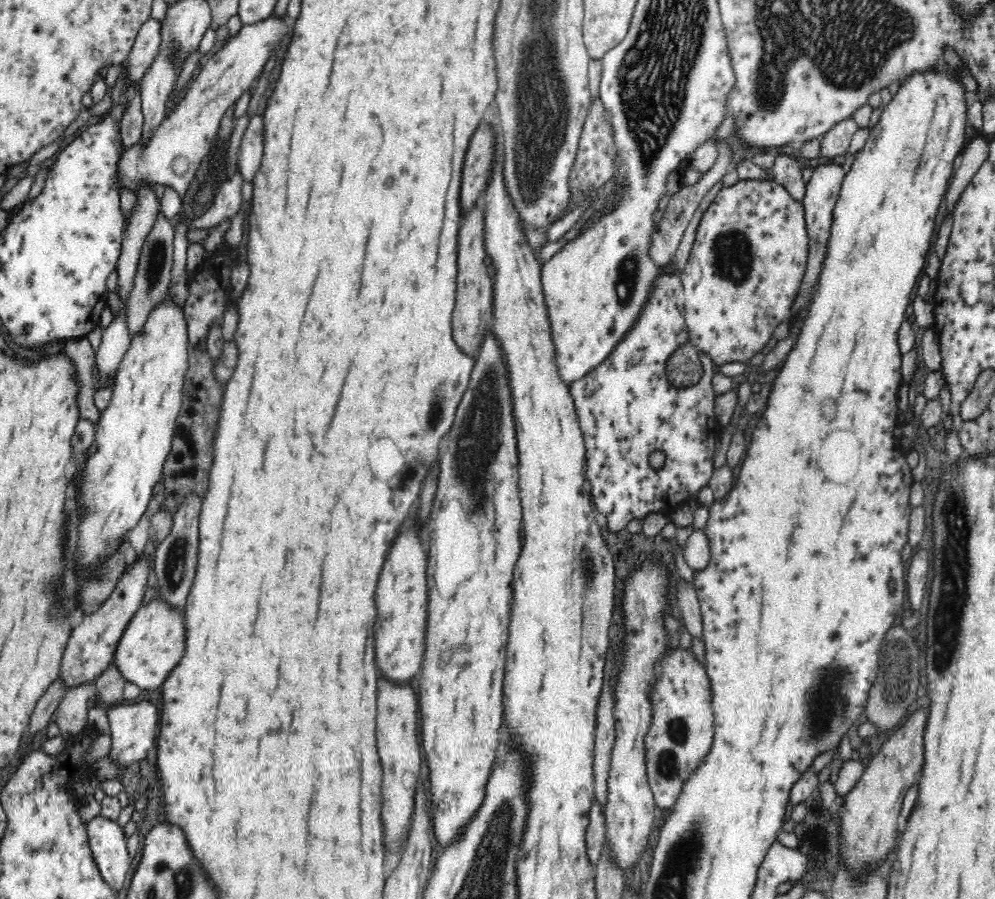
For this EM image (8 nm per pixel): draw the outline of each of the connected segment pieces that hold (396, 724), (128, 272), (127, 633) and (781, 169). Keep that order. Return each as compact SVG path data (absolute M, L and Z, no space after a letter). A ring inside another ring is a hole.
M384 677L377 686L377 749L383 766L381 790L381 820L385 848L394 855L406 849L411 820L416 806L420 776L420 744L418 744L418 700L410 684L395 685Z
M146 185L135 193L138 197L135 206L137 209L133 212L129 223L125 225L121 255L116 268L119 272L118 285L123 305L127 304L130 295L136 264L138 264L138 256L140 256L140 248L142 248L148 232L152 230L152 226L156 222L156 216L161 210L161 202L158 201L150 186Z
M154 598L142 605L126 624L114 650L112 665L128 683L142 690L155 690L164 684L170 671L180 662L184 652L184 611L172 609L170 605Z
M779 155L770 170L770 176L782 184L798 202L803 200L806 186L802 179L802 167L802 164L794 162L792 158Z

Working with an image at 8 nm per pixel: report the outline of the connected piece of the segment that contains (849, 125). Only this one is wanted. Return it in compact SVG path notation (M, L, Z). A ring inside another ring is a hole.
M851 118L840 120L838 124L832 125L828 132L822 134L819 144L820 156L830 159L845 156L844 154L848 153L852 135L856 130L858 130L858 124Z

